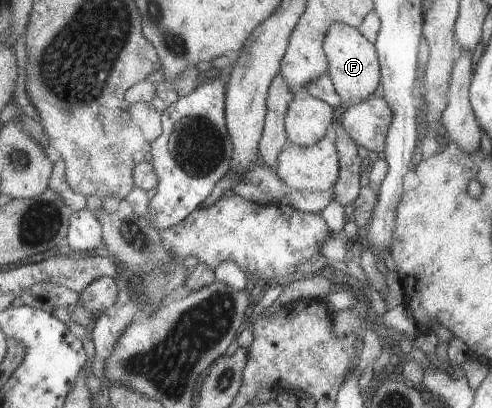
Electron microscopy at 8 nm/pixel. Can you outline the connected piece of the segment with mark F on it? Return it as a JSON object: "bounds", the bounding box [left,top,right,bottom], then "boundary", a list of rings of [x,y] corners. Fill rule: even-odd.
{"bounds":[324,22,382,105],"boundary":[[[337,22],[329,29],[324,41],[325,53],[329,61],[329,74],[336,91],[350,105],[357,105],[369,99],[382,83],[382,68],[376,43],[371,43],[358,28]]]}

